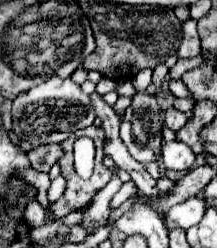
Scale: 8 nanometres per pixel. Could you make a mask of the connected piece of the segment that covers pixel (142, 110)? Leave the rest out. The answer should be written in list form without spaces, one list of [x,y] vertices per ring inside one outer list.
[[[136,92],[132,96],[132,134],[146,146],[152,148],[154,154],[160,154],[162,148],[162,110],[154,96],[146,92]]]

